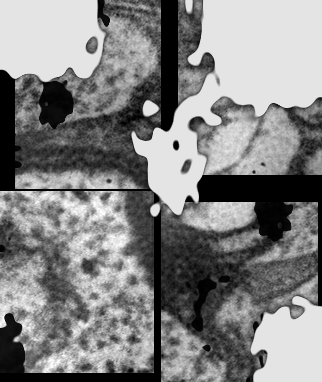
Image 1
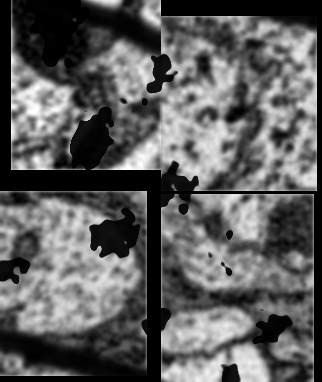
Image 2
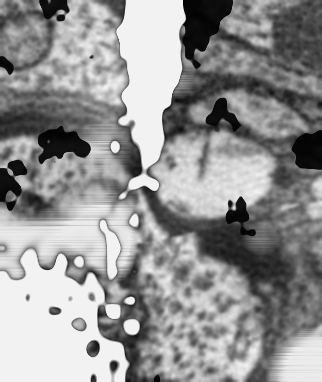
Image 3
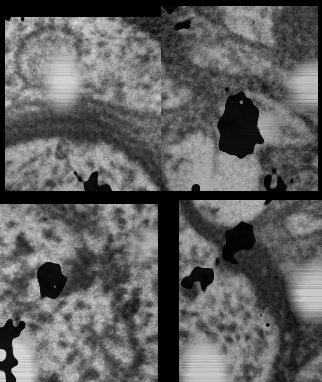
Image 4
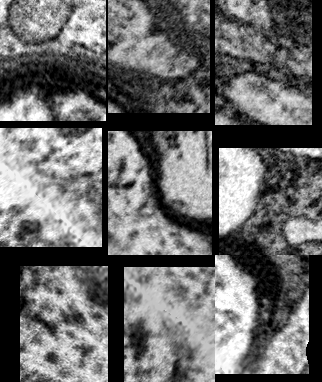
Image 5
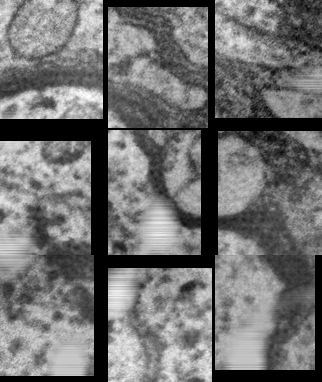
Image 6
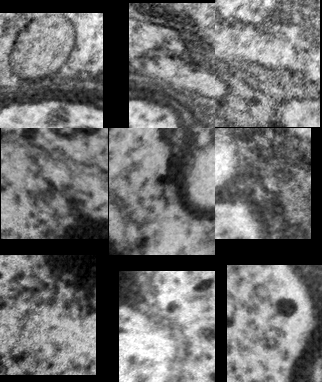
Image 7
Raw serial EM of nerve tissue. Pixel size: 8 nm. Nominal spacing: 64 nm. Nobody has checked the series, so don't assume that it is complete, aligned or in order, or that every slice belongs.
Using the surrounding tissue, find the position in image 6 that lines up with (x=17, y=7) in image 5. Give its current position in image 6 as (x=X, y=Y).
(x=17, y=27)

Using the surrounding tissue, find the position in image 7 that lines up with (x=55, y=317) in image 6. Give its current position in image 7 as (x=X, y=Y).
(x=60, y=316)

